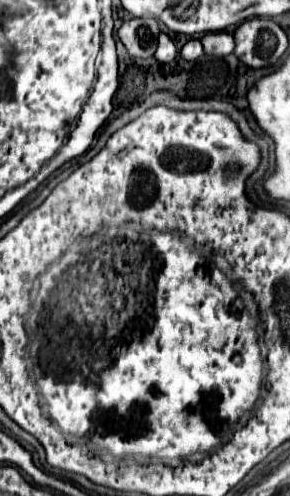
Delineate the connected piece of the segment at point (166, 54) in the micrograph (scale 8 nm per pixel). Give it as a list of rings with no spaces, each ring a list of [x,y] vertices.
[[[160,34],[160,38],[158,38],[158,50],[154,54],[156,60],[158,62],[172,62],[176,58],[176,54],[178,54],[178,50],[176,50],[174,42],[170,40],[170,36]]]

